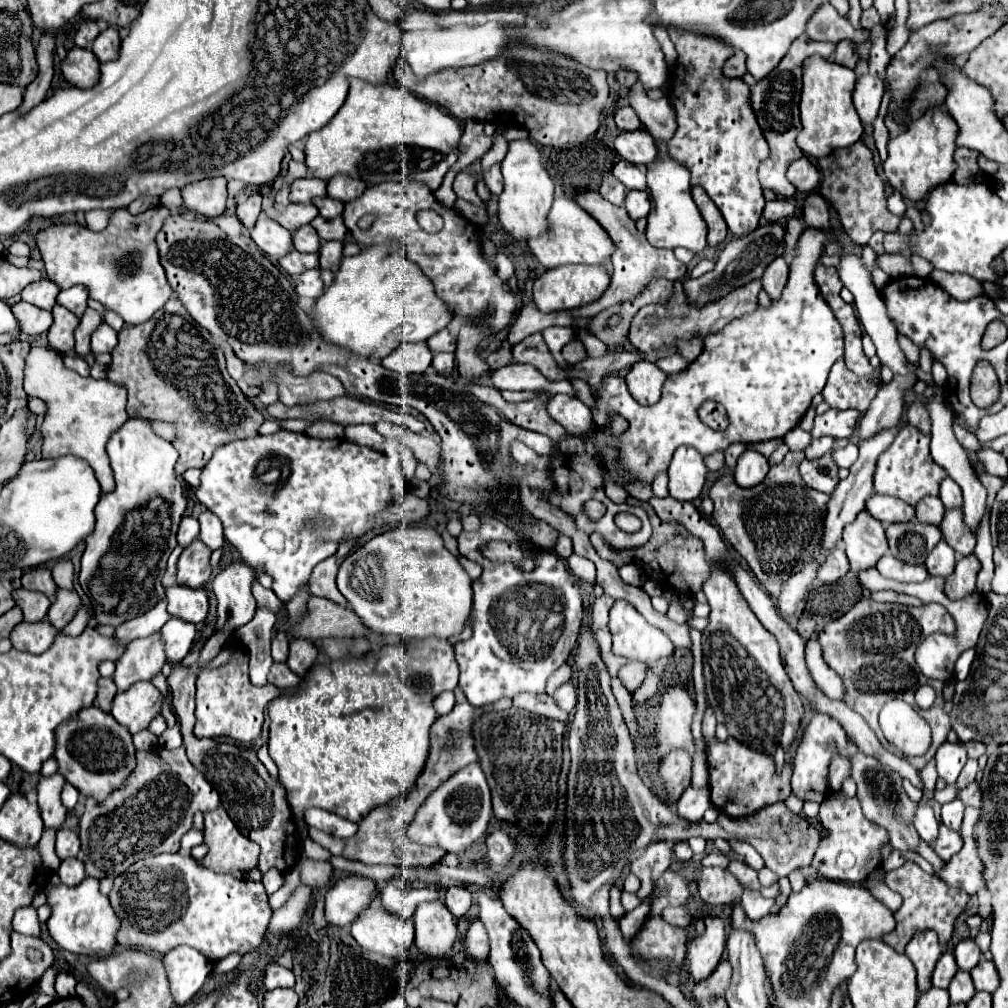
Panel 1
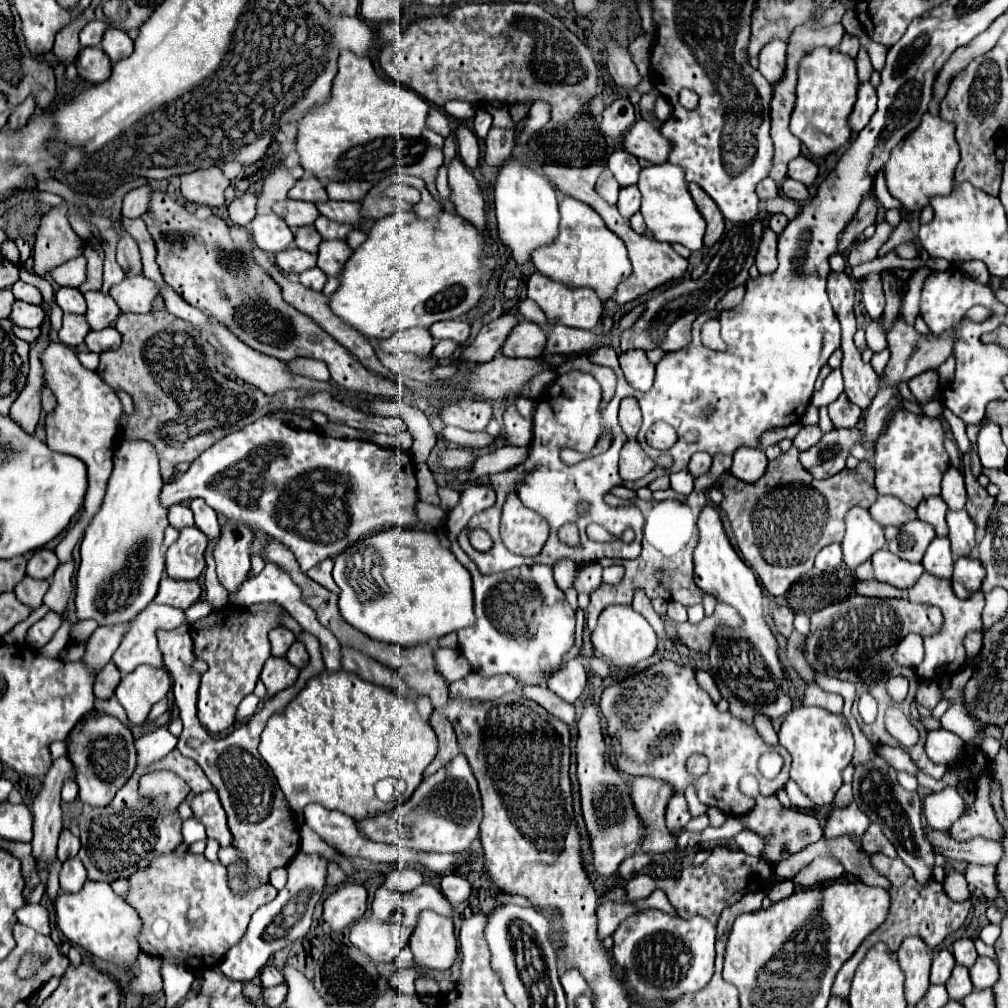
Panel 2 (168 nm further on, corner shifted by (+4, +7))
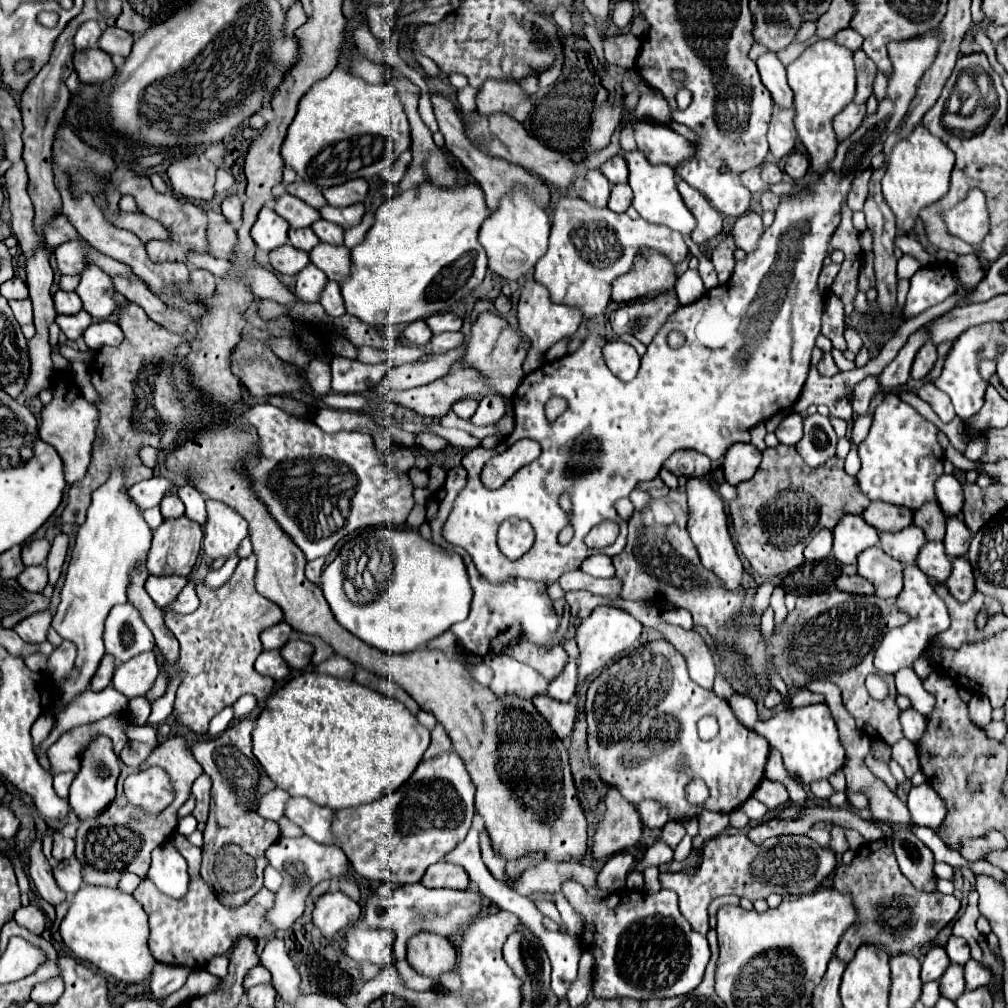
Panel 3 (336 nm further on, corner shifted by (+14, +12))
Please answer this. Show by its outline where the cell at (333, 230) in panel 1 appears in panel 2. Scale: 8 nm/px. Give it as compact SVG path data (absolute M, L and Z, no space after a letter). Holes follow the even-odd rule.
M320 216L320 218L314 222L314 226L316 226L316 230L322 234L324 240L346 240L348 234L350 234L350 230L352 230L352 226L332 222L332 220L324 218L324 216Z

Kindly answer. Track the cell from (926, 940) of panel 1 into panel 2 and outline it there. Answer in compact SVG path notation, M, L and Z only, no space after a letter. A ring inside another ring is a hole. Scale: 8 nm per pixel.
M910 936L898 948L898 962L906 976L906 982L904 982L906 1002L910 1006L916 1006L924 998L926 990L930 988L928 974L930 974L932 950L920 938Z

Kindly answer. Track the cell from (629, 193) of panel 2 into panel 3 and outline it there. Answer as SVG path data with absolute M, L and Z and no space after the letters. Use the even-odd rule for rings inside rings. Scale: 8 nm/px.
M620 183L612 187L610 199L608 199L608 209L614 213L624 213L632 203L632 189L628 183Z

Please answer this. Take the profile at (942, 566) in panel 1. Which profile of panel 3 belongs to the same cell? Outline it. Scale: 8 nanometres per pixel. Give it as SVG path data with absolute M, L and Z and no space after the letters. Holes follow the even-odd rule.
M926 541L926 545L918 553L916 563L930 579L940 583L944 583L952 571L952 563L950 557L944 553L942 541Z

